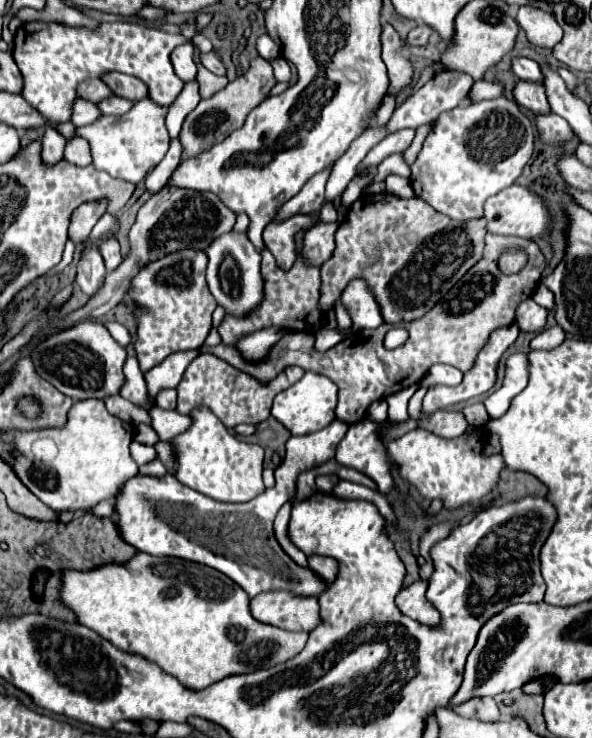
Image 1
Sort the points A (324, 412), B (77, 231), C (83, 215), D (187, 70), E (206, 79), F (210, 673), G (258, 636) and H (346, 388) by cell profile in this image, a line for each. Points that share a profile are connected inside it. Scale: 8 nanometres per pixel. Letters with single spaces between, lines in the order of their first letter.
A
B C
D
E
F G
H

